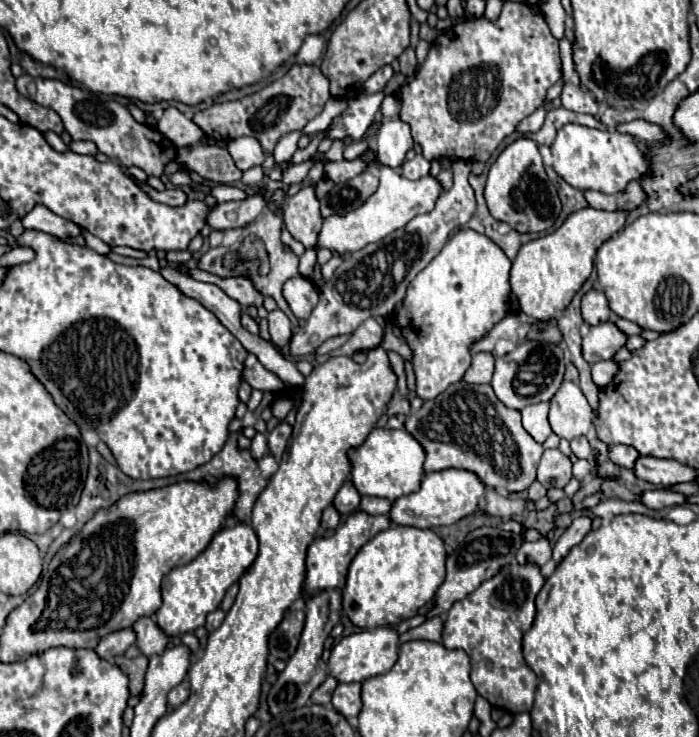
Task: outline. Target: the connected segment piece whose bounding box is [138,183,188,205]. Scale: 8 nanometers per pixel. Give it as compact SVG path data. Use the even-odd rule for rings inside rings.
M138 183L154 201L166 203L166 205L184 205L188 201L186 193L182 189L164 189L164 191L154 191L148 183Z

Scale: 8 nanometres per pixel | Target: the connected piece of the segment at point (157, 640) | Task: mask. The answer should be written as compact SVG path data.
M142 617L142 619L138 619L136 623L134 623L134 629L136 629L136 635L138 635L138 641L136 641L136 645L140 647L140 651L144 653L144 655L160 655L160 653L164 653L164 649L170 645L170 643L174 643L174 645L178 645L180 643L180 639L178 637L170 637L168 633L164 633L160 627L158 627L158 623L154 621L154 617Z

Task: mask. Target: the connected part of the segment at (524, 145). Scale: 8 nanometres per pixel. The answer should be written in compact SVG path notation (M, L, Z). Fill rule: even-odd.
M520 137L514 143L510 143L492 163L484 197L490 215L498 221L508 223L518 233L542 233L554 225L562 211L556 185L548 179L544 171L538 145L528 137Z

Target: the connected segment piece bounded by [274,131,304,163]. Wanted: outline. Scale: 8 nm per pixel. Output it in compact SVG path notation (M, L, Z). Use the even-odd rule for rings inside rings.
M300 131L300 133L288 133L288 135L284 135L284 137L278 141L278 145L276 145L276 149L274 149L274 159L276 159L276 163L288 161L288 157L294 155L298 137L300 137L302 133L304 133L304 131Z

